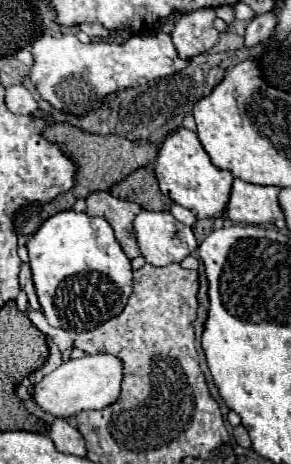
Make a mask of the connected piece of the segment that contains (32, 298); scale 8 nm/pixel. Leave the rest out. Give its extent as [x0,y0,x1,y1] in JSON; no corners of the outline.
[20,263,40,309]

